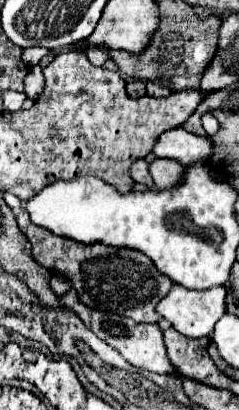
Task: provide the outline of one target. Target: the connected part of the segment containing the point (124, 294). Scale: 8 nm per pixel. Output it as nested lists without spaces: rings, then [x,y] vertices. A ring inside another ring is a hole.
[[[26,211],[18,217],[18,227],[32,243],[34,259],[52,271],[54,275],[62,275],[70,279],[72,287],[78,291],[78,297],[84,305],[104,313],[116,313],[122,317],[130,317],[138,323],[158,323],[162,317],[156,313],[156,305],[160,299],[168,295],[172,289],[172,281],[166,279],[156,267],[150,257],[140,251],[126,249],[126,247],[106,247],[102,243],[94,243],[90,247],[82,243],[74,243],[72,239],[58,237],[44,227],[30,223]]]

